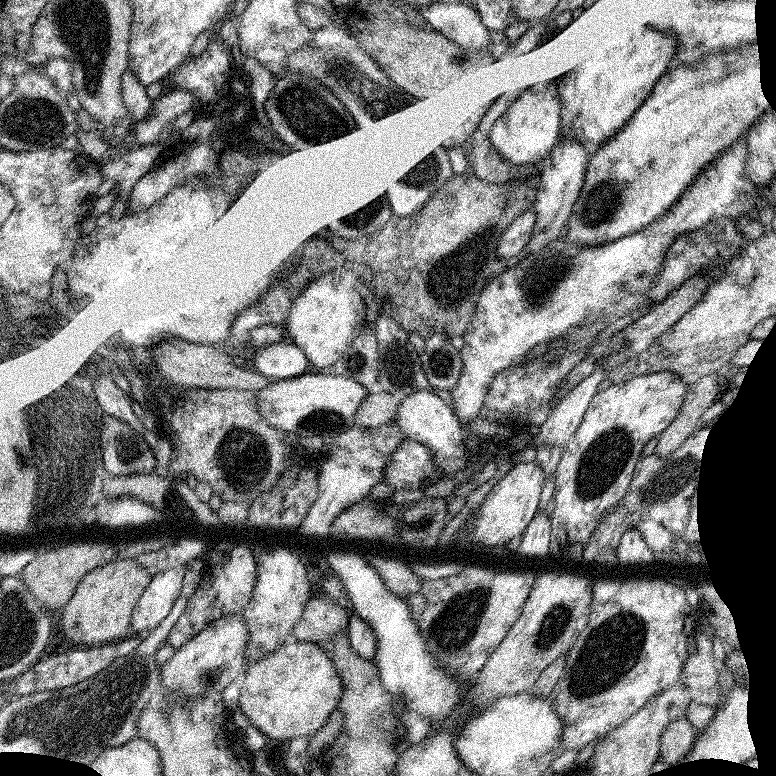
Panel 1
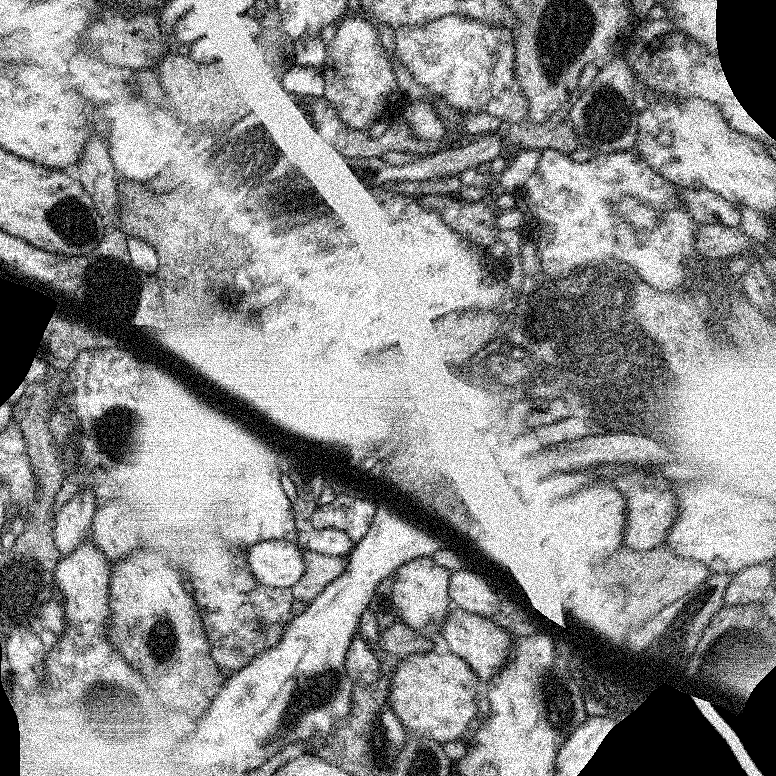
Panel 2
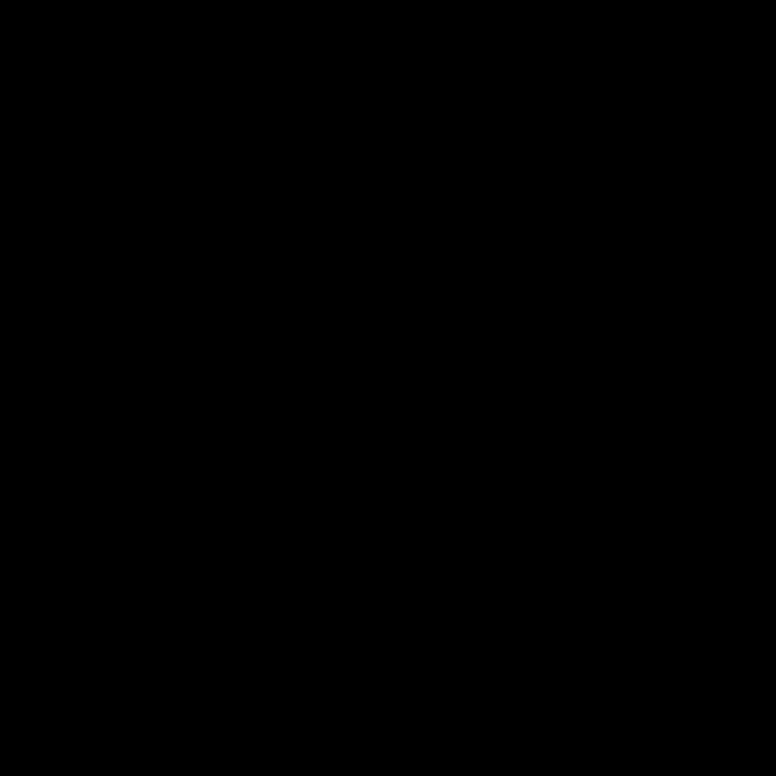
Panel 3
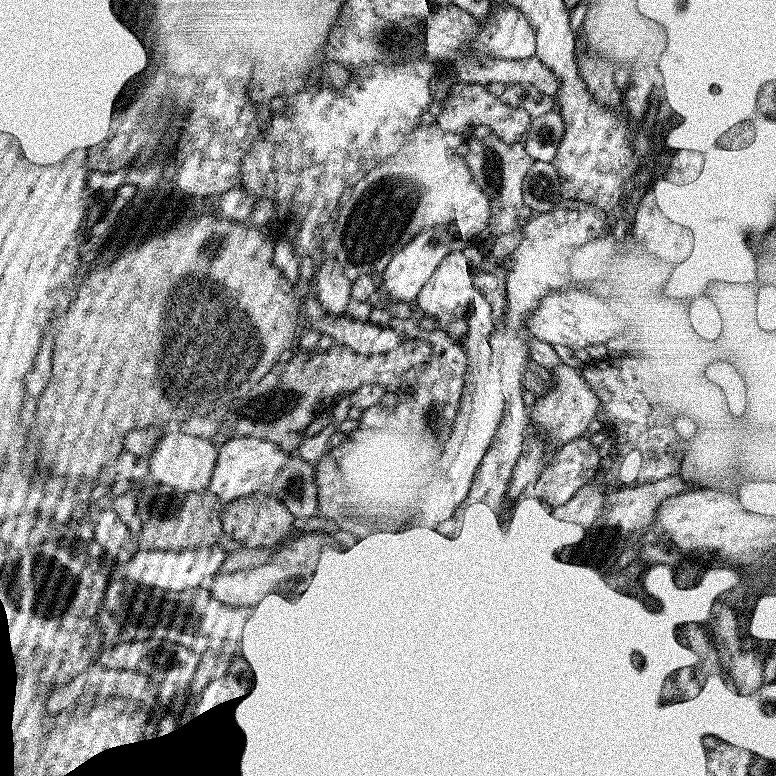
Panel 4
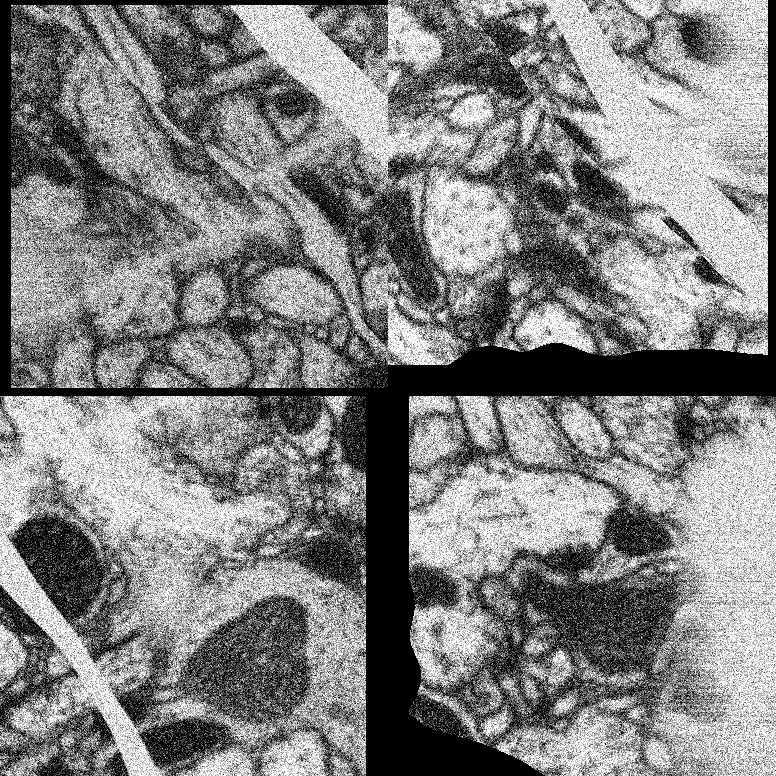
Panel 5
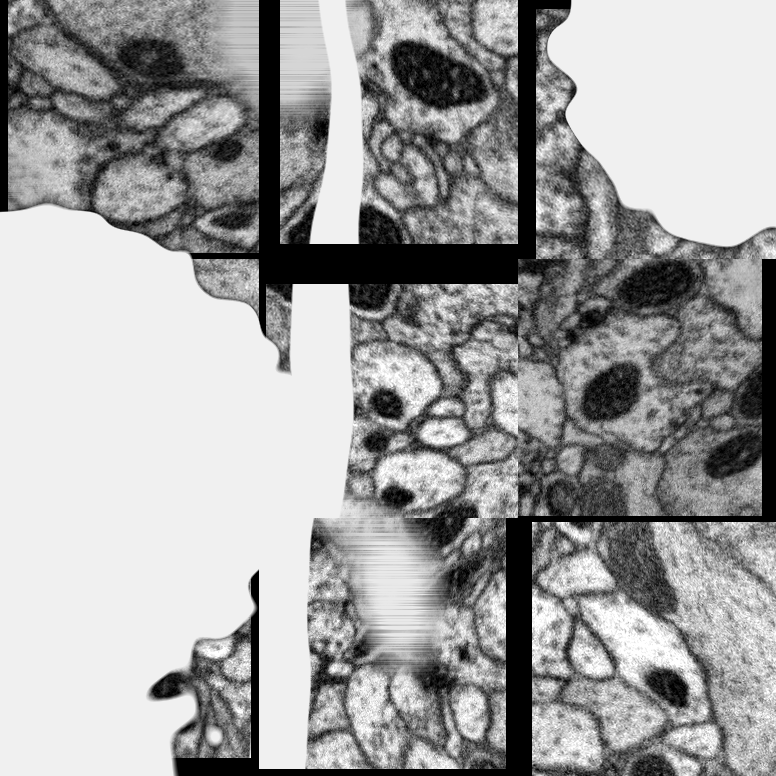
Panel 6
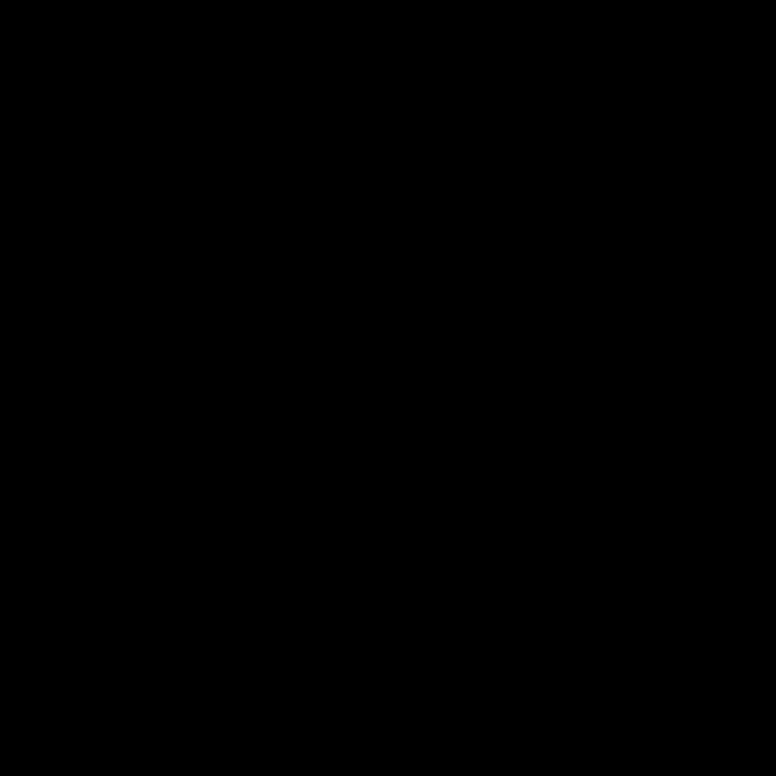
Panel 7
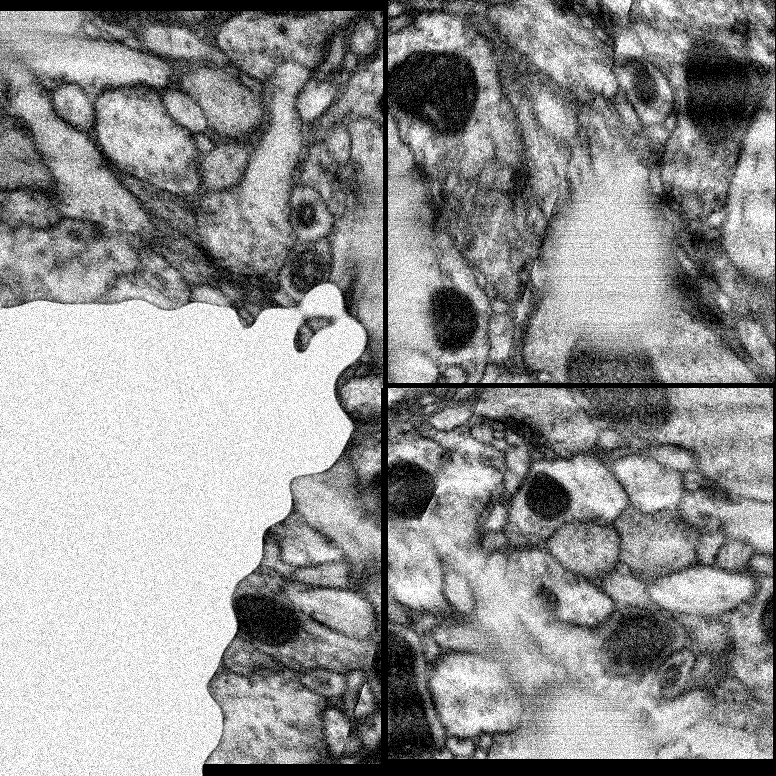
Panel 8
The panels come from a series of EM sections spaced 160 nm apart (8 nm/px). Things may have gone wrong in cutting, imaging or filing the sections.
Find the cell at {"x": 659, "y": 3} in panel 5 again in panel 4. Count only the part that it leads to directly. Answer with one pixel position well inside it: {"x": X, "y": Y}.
{"x": 247, "y": 464}

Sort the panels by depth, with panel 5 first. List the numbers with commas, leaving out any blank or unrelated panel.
5, 4, 8, 2, 1, 6

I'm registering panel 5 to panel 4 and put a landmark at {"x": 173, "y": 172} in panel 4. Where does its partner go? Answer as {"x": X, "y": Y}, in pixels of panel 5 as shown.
{"x": 307, "y": 529}

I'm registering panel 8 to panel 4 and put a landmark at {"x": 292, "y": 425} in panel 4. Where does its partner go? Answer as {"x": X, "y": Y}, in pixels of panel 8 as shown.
{"x": 546, "y": 434}

